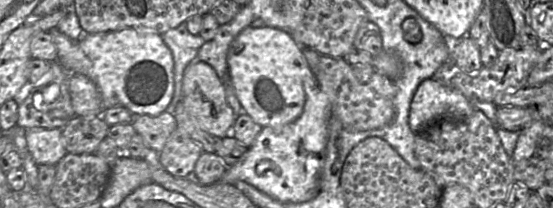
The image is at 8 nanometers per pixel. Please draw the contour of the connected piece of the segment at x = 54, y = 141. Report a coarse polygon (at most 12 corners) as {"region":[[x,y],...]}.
{"region":[[62,129],[26,130],[26,150],[39,165],[67,154]]}

